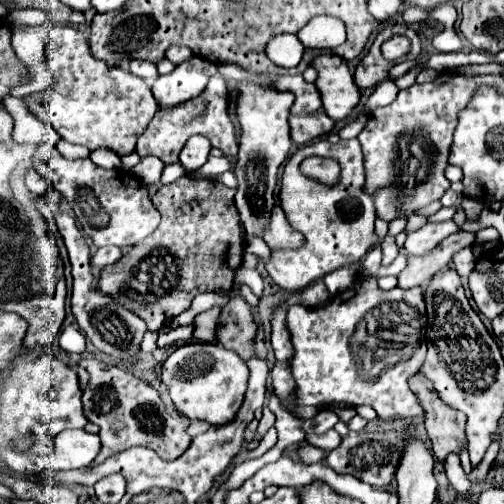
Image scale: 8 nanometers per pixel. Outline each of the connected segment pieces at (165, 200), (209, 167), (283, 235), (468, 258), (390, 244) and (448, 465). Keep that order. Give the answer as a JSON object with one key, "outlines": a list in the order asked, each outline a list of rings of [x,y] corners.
{"outlines":[[[[188,175],[176,179],[170,185],[162,185],[158,193],[152,197],[154,207],[162,215],[162,223],[150,237],[134,245],[130,253],[122,257],[122,269],[100,275],[100,289],[120,299],[128,309],[138,313],[146,321],[148,331],[158,331],[166,321],[186,311],[198,293],[214,291],[218,287],[230,289],[234,271],[242,263],[244,243],[244,233],[240,227],[238,209],[234,205],[234,195],[236,189],[222,185],[220,181],[198,181]]],[[[210,155],[208,161],[198,169],[198,173],[206,175],[206,177],[216,177],[216,175],[220,175],[224,171],[230,171],[232,167],[234,167],[234,163],[228,157],[214,157],[214,155]]],[[[280,205],[274,207],[272,211],[272,219],[268,225],[268,231],[262,237],[266,241],[266,245],[276,251],[276,249],[296,249],[304,245],[304,235],[300,235],[298,231],[294,231],[282,211]]],[[[466,247],[464,251],[458,251],[456,257],[452,259],[452,263],[454,263],[454,267],[456,267],[456,271],[458,271],[460,277],[468,277],[468,275],[472,273],[472,269],[474,269],[474,255],[472,255],[472,249]]],[[[386,237],[381,243],[382,265],[390,265],[398,257],[398,247],[394,243],[394,237]]],[[[450,453],[450,455],[444,459],[444,473],[446,473],[450,485],[452,485],[458,493],[462,493],[465,499],[467,499],[470,496],[471,483],[468,481],[462,465],[460,465],[458,455]]]]}

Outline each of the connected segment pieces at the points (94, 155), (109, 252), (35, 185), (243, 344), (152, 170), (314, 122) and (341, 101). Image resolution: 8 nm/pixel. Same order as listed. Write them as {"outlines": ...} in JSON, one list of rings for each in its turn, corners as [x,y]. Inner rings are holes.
{"outlines":[[[[108,149],[90,151],[90,159],[92,159],[98,167],[102,167],[102,169],[120,169],[120,167],[122,167],[120,157],[118,157],[114,151],[108,151]]],[[[100,247],[94,257],[92,257],[92,265],[94,267],[104,267],[104,265],[110,265],[110,263],[116,263],[118,259],[122,257],[122,249],[120,247]]],[[[30,169],[30,171],[26,173],[26,185],[28,185],[28,189],[30,189],[32,193],[36,193],[36,195],[46,195],[48,189],[50,189],[50,183],[48,183],[36,169]]],[[[232,297],[222,309],[218,341],[226,349],[236,351],[244,361],[248,361],[254,355],[256,331],[258,325],[254,321],[250,305],[242,297]]],[[[152,155],[144,157],[134,169],[132,173],[144,183],[144,185],[156,185],[160,183],[160,177],[162,177],[162,169],[164,169],[164,163]]],[[[318,111],[314,115],[292,115],[290,117],[290,137],[298,145],[306,145],[322,135],[328,135],[334,129],[334,121],[324,113]]],[[[320,55],[312,61],[312,65],[318,71],[316,87],[322,95],[324,111],[334,121],[344,121],[356,109],[362,95],[346,61],[336,55]]]]}

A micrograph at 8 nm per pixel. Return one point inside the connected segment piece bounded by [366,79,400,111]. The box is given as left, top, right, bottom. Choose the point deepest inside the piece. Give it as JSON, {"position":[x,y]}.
{"position":[384,93]}

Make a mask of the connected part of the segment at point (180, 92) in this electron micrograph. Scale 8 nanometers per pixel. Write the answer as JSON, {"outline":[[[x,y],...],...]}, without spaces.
{"outline":[[[192,57],[180,63],[172,73],[160,75],[152,85],[152,93],[160,107],[180,105],[204,91],[210,77],[216,73],[216,65],[202,57]]]}

